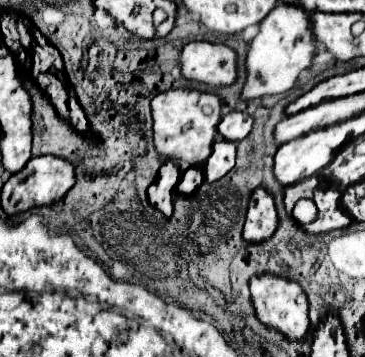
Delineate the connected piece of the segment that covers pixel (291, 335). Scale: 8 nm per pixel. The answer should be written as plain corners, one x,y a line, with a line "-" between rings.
257,275
251,279
249,285
251,285
251,299
257,311
257,319
263,325
279,331
289,341
305,341
311,335
313,325
309,319
309,301
303,289
299,287
299,283
273,275

